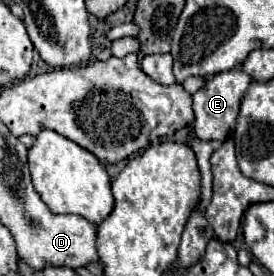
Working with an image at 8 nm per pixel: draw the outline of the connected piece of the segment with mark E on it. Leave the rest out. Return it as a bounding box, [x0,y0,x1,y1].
[194,69,252,141]

